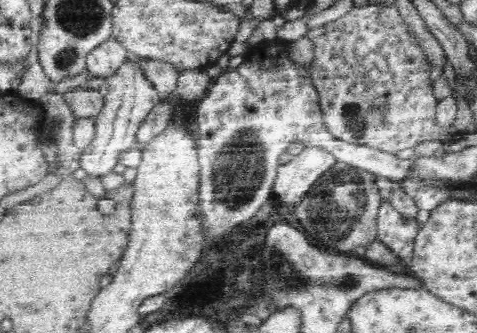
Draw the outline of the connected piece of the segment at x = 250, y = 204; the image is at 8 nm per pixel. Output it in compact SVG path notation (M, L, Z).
M278 38L262 41L249 48L246 57L241 66L226 70L215 79L197 109L197 148L201 162L197 205L201 209L201 227L206 234L205 248L235 226L251 220L273 196L279 157L295 140L300 140L304 146L318 146L329 151L338 161L390 181L405 178L413 166L413 157L399 159L396 154L365 148L363 144L347 144L328 131L310 71L293 63L289 43L280 42Z

